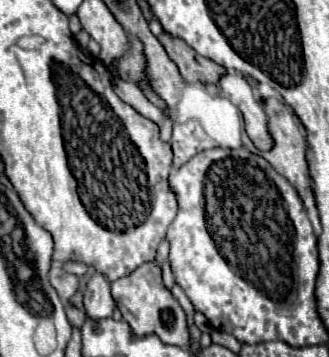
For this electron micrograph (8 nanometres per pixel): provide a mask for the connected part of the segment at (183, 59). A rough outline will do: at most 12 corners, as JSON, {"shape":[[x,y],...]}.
{"shape":[[158,39],[186,81],[216,83],[222,65],[198,55],[186,41]]}

